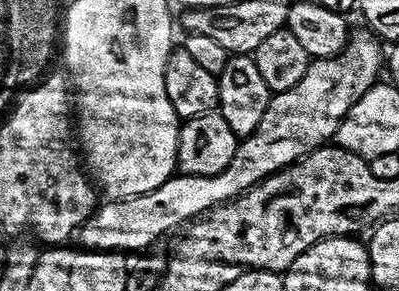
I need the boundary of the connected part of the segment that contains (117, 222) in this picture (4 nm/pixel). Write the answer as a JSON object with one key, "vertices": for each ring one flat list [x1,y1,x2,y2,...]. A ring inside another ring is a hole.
{"vertices":[[359,27,359,30,352,30,348,34,346,47,339,54,329,58,316,59,308,65,305,75,298,80,288,91,274,93,257,127,247,137,240,140,234,151,233,159,224,171,217,175,201,176,189,174,174,174,161,186,154,188,145,195,118,198,107,201,96,208,93,216,80,227,77,234,78,244,92,252,122,252,137,251,155,242,161,235,175,228,182,226,196,217,210,212,216,205,226,204,234,200,240,194,246,193,257,182,263,181,267,175,279,172,298,160,302,160,308,153,318,149,320,145,330,142,340,127,344,116,352,109,353,103,361,99,365,91,374,86,379,77,379,71,383,69,382,44,372,31,366,27]]}

